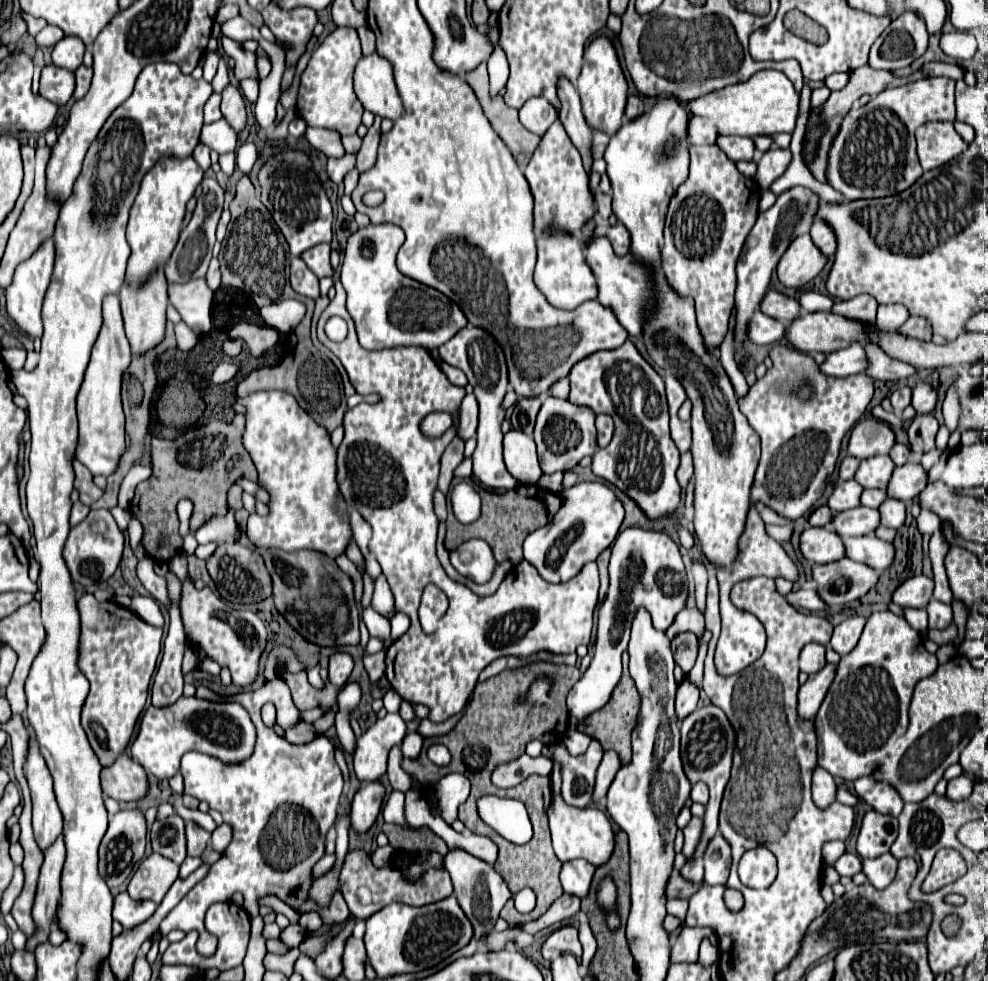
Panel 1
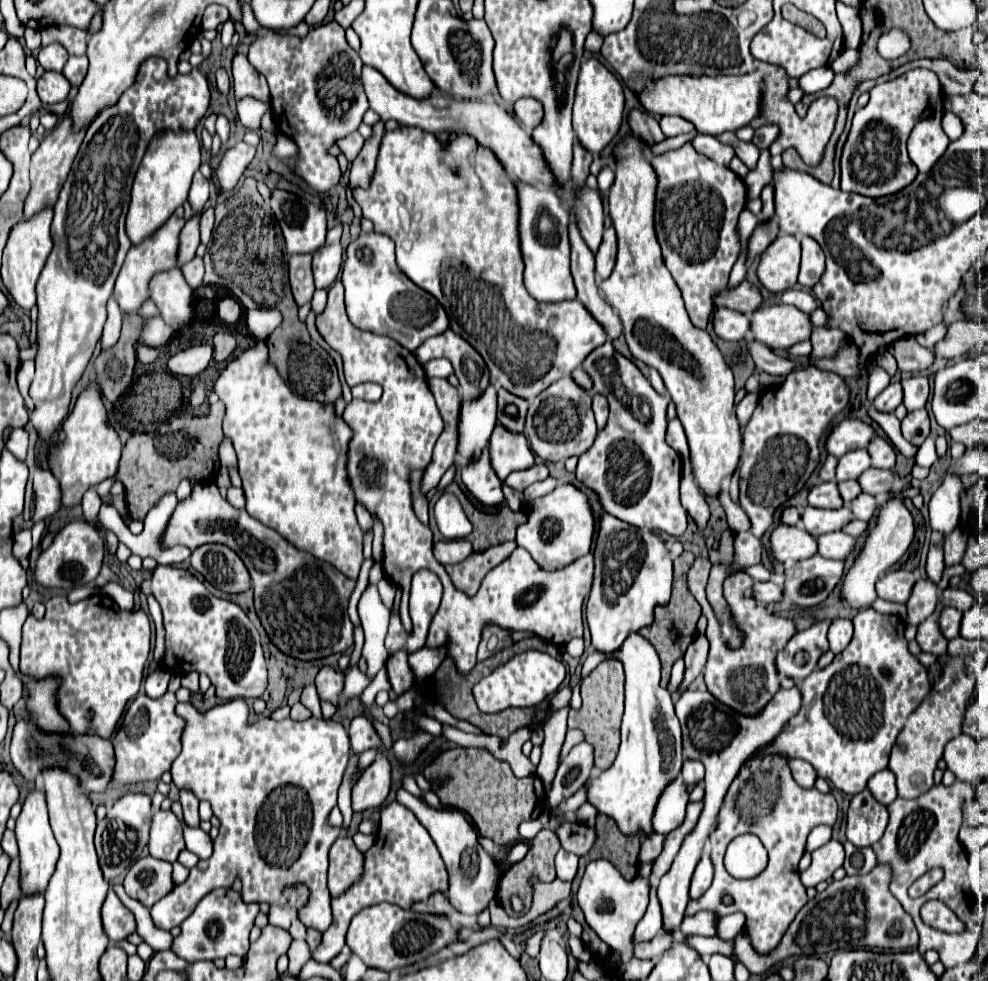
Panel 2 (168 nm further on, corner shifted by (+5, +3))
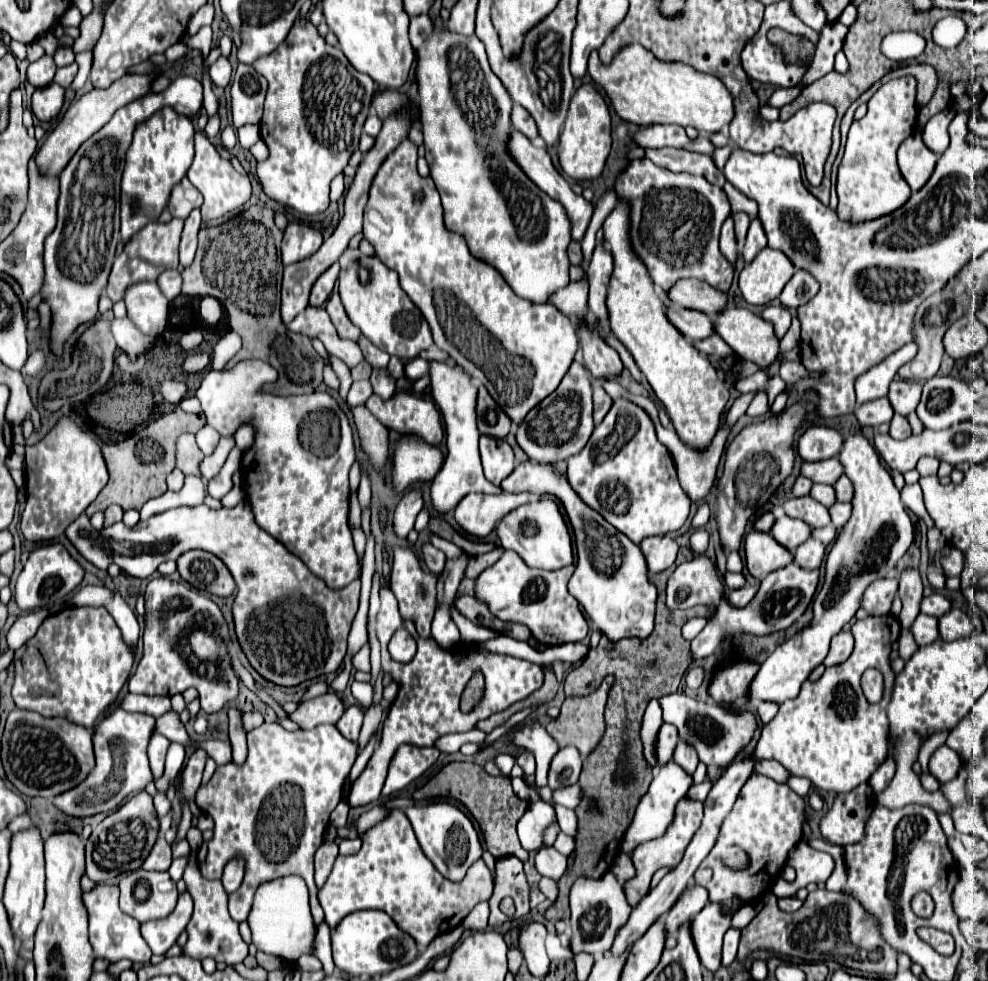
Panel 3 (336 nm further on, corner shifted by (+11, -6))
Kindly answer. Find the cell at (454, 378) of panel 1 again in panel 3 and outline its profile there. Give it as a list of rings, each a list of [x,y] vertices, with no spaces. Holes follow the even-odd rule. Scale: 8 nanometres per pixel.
[[[416,357],[416,359],[412,359],[412,361],[406,363],[404,373],[406,373],[412,381],[416,381],[416,379],[424,377],[424,375],[428,373],[428,369],[430,369],[430,363],[424,361],[424,359],[420,359],[420,357]]]

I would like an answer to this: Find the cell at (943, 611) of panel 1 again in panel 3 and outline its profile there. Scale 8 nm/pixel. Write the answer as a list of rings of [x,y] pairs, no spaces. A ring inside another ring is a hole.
[[[906,569],[900,577],[900,589],[898,595],[902,599],[902,613],[900,613],[900,625],[904,629],[910,629],[910,623],[914,623],[916,615],[920,615],[920,603],[924,599],[922,595],[922,579],[916,569]]]

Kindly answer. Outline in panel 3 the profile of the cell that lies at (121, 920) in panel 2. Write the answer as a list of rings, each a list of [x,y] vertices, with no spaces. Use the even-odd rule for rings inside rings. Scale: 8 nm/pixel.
[[[96,885],[94,891],[84,893],[84,905],[88,909],[88,921],[90,921],[90,945],[96,953],[96,957],[104,957],[110,963],[120,959],[130,959],[134,963],[148,963],[150,961],[150,947],[140,935],[140,923],[120,911],[118,907],[118,887],[114,885]]]

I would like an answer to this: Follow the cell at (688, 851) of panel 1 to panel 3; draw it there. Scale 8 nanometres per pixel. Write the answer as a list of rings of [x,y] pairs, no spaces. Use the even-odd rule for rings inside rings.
[[[682,799],[676,807],[676,817],[674,817],[674,823],[668,827],[668,831],[664,833],[662,839],[652,839],[652,841],[646,841],[642,845],[638,845],[632,853],[632,863],[636,867],[636,877],[626,881],[624,883],[624,889],[626,889],[626,895],[628,895],[628,903],[632,907],[638,905],[638,901],[648,893],[648,887],[650,887],[650,881],[652,881],[652,875],[660,869],[660,867],[670,867],[670,865],[678,865],[682,861],[682,855],[690,843],[690,839],[694,837],[694,833],[698,831],[702,823],[702,803],[698,801],[690,801],[690,799]]]

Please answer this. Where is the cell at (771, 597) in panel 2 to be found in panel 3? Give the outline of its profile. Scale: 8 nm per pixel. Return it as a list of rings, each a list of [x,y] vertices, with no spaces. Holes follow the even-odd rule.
[[[754,585],[742,587],[742,589],[736,589],[736,591],[730,591],[728,599],[730,599],[730,603],[734,603],[734,607],[746,607],[750,603],[750,599],[754,599],[756,593],[758,593],[758,589]]]

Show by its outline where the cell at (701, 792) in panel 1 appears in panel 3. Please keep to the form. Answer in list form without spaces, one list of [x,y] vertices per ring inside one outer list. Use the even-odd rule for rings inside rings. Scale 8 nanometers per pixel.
[[[680,741],[678,747],[676,747],[676,751],[674,751],[674,763],[682,765],[682,769],[688,775],[692,775],[696,771],[696,767],[698,767],[698,755],[696,755],[694,747],[690,747],[688,743]]]

